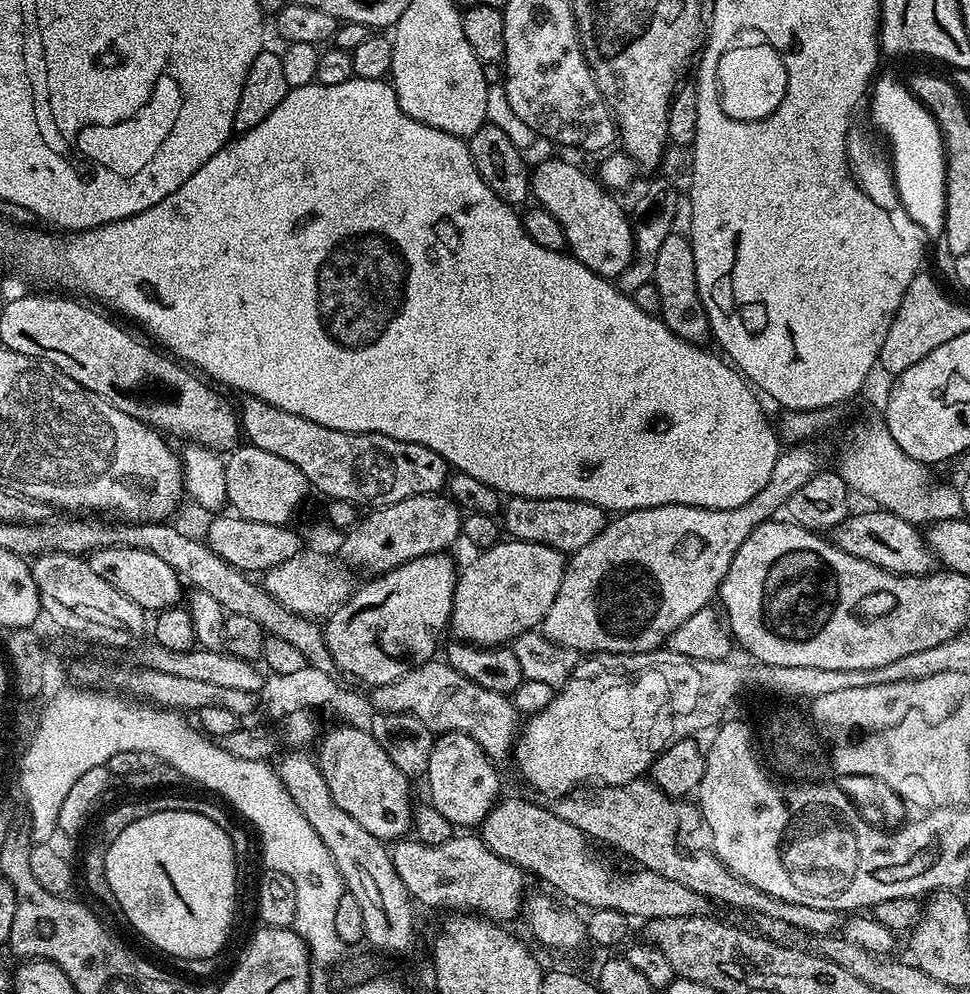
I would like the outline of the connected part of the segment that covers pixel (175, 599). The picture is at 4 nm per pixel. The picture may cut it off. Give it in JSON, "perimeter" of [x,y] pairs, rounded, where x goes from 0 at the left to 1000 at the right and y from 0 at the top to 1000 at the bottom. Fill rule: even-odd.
{"perimeter":[[[113,549],[90,556],[89,562],[93,573],[97,573],[101,581],[113,586],[113,590],[118,590],[122,598],[130,598],[130,602],[134,602],[134,606],[147,612],[149,617],[160,618],[169,615],[170,612],[182,611],[187,607],[186,578],[175,573],[175,568],[167,565],[167,561],[155,557],[155,553],[138,553],[134,549]]]}

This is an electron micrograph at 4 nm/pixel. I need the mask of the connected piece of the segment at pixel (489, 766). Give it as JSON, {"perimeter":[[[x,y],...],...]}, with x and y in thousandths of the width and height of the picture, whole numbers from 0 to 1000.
{"perimeter":[[[456,736],[445,745],[443,767],[439,778],[441,785],[440,804],[471,834],[487,835],[495,831],[516,804],[515,781],[506,761],[500,759],[497,751],[475,736]]]}

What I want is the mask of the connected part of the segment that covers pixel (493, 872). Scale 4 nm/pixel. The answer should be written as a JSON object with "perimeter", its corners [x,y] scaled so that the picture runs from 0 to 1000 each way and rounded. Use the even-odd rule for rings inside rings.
{"perimeter":[[[470,839],[455,849],[413,843],[403,850],[402,858],[406,875],[426,906],[434,905],[441,913],[466,913],[462,915],[490,920],[508,928],[524,928],[520,926],[537,921],[542,904],[541,876],[514,862],[494,840]]]}

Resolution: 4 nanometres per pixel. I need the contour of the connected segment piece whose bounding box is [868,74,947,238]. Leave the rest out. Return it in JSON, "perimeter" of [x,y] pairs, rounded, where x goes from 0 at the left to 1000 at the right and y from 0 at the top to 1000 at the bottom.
{"perimeter":[[[918,74],[906,75],[900,84],[895,104],[897,103],[897,117],[900,125],[915,139],[918,160],[921,166],[922,180],[927,199],[933,211],[938,215],[942,223],[946,223],[954,238],[972,238],[974,225],[974,171],[976,162],[973,155],[973,142],[966,127],[965,120],[954,108],[947,98],[940,96],[939,90],[929,78],[926,79]]]}

